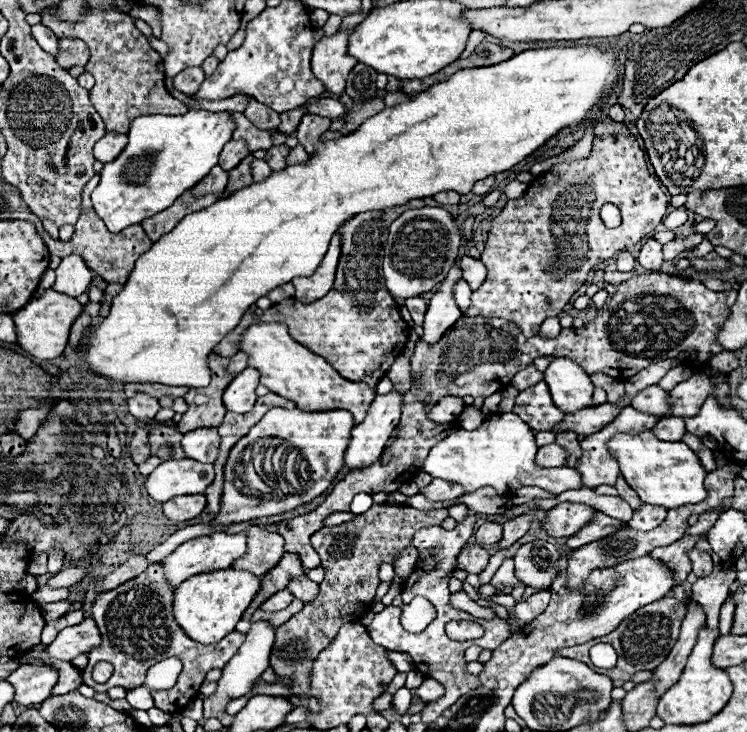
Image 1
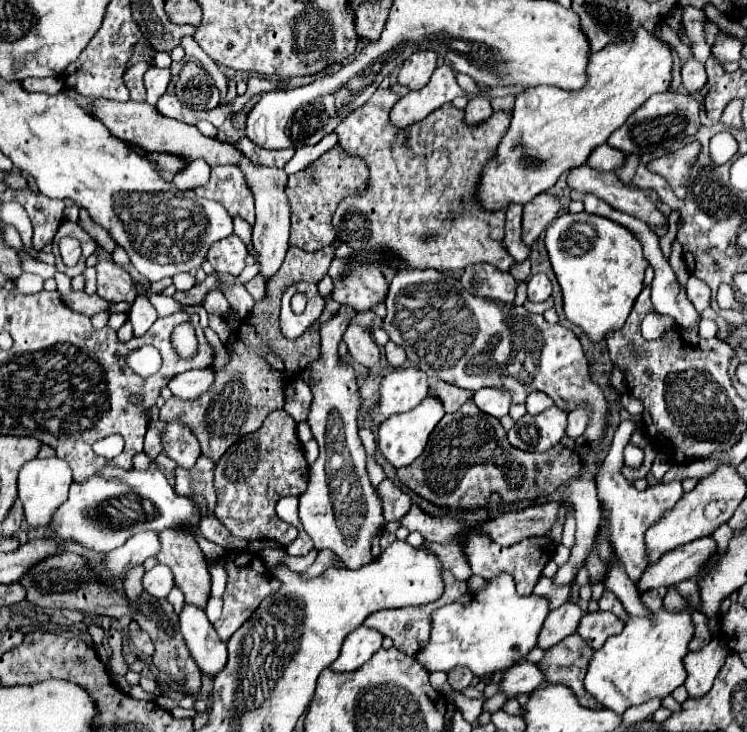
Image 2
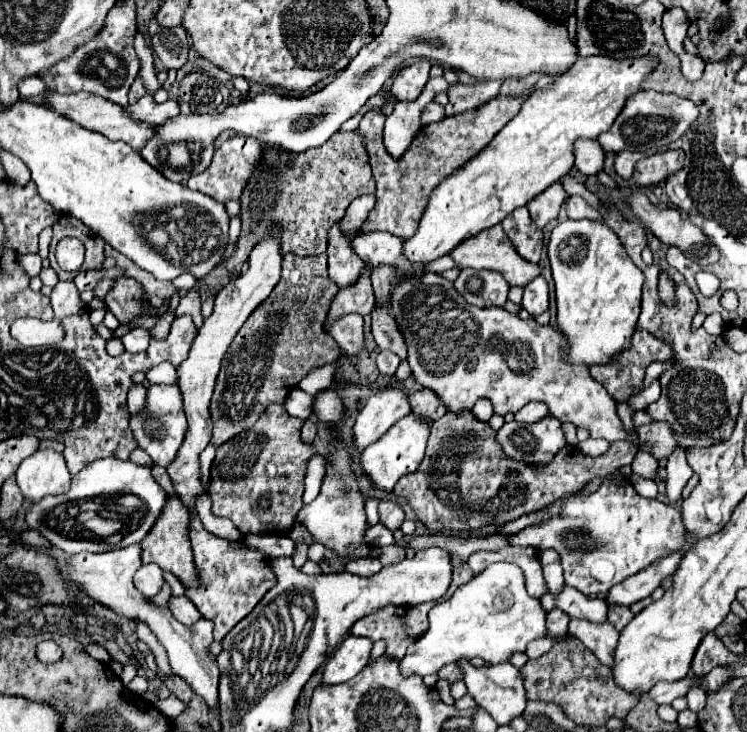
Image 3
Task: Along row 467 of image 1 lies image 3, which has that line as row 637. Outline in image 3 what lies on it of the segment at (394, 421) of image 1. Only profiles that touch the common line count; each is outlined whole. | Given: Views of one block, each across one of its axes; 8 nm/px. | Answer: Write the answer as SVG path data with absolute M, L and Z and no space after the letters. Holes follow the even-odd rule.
M354 634L346 636L338 650L328 658L324 666L324 684L340 684L352 680L366 666L372 652L370 638L358 638Z

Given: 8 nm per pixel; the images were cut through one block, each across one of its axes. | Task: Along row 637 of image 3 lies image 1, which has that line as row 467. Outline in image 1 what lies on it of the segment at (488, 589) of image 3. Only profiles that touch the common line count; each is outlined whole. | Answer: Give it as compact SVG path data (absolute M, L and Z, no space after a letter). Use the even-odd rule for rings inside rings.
M512 412L492 414L490 418L484 420L484 424L478 430L458 430L458 432L446 436L442 442L438 442L438 446L434 446L434 450L430 450L428 458L424 460L422 472L428 472L432 478L442 478L452 484L462 484L464 494L492 486L500 498L508 498L510 494L514 496L524 486L538 486L538 488L544 488L546 492L552 492L552 494L582 488L580 474L574 468L540 468L534 458L536 452L538 452L538 446L534 440L534 432L530 430L530 426L526 426L526 422L522 422Z

